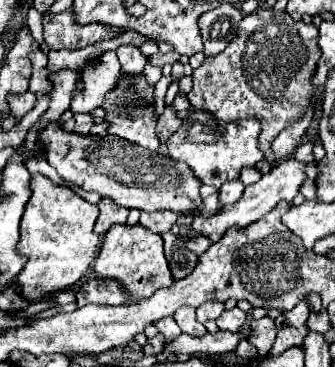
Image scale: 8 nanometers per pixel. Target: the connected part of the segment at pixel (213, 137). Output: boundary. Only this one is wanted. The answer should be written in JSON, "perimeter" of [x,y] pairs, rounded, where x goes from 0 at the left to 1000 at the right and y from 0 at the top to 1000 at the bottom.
{"perimeter":[[[573,300],[543,327],[543,343],[501,376],[496,403],[501,425],[555,441],[603,501],[633,501],[657,512],[669,496],[710,485],[728,452],[758,452],[782,436],[782,414],[770,403],[776,327],[728,327],[728,332],[657,332],[633,322],[633,311],[609,300]]]}

